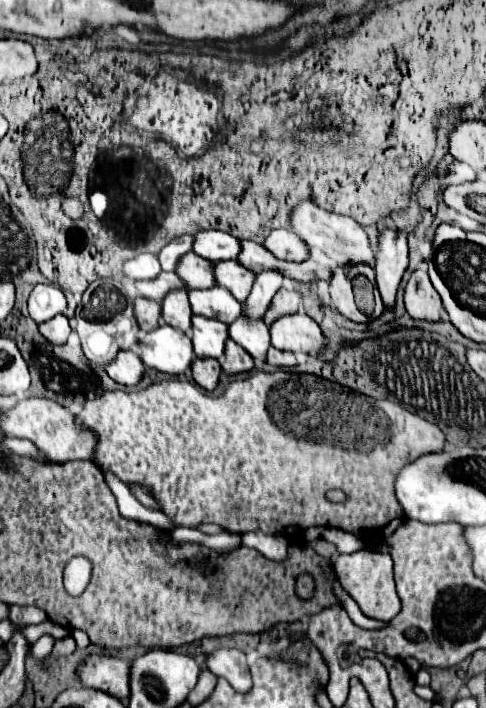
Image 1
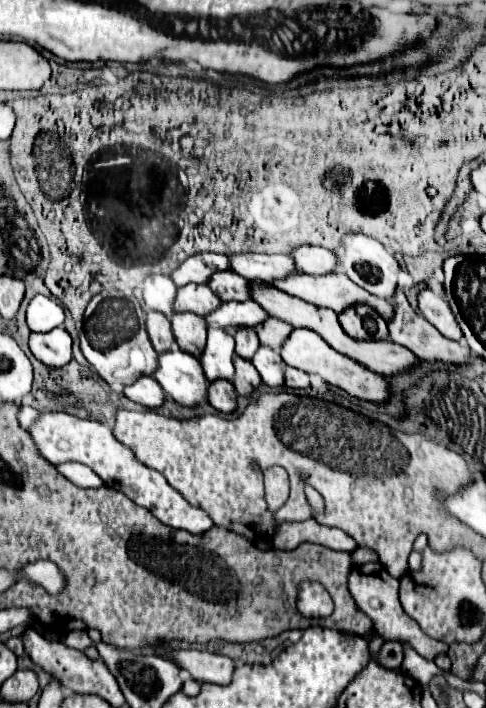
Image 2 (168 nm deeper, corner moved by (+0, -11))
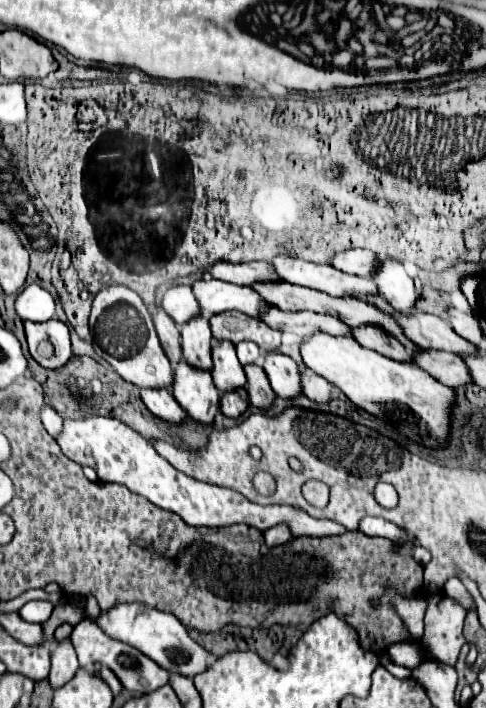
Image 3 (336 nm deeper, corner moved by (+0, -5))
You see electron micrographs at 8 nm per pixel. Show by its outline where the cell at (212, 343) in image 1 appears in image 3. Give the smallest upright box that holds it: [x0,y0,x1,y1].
[213,342,247,392]

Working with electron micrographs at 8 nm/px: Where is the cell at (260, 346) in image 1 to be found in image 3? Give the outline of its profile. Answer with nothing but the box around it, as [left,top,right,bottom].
[261,352,303,400]

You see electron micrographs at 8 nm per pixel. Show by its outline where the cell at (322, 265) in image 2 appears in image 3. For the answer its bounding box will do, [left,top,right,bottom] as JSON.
[333,250,381,276]

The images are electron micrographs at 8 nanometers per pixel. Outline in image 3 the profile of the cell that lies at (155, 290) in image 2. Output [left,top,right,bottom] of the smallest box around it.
[163,286,201,324]

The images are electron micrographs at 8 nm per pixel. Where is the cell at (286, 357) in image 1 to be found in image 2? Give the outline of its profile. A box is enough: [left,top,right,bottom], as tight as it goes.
[283,364,309,388]

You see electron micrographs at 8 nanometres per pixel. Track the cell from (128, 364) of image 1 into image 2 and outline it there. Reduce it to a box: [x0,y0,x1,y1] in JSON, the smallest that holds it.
[123,376,163,408]

